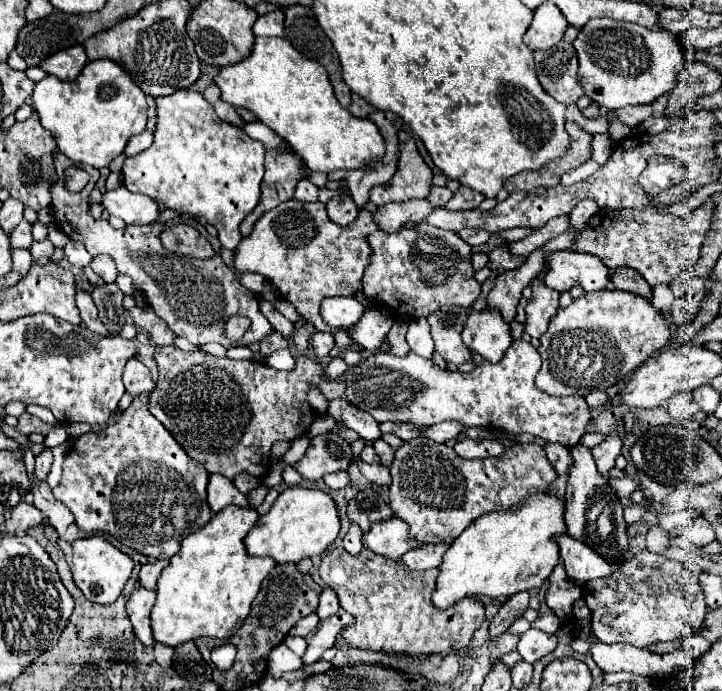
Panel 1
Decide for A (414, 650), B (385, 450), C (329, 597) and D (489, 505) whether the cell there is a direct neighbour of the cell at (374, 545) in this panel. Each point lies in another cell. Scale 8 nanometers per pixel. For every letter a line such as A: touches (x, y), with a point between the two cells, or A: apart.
A: touches (381, 554)
B: apart
C: apart
D: touches (408, 529)

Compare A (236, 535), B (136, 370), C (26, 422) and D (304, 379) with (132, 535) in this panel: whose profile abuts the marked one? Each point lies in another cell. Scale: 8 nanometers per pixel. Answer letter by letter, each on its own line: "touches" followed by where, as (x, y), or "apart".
A: touches (189, 534)
B: touches (141, 394)
C: apart
D: touches (174, 438)

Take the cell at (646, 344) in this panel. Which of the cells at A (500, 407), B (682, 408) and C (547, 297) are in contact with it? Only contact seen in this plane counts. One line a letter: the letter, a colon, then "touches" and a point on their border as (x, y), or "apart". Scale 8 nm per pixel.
A: touches (545, 391)
B: apart
C: touches (548, 322)

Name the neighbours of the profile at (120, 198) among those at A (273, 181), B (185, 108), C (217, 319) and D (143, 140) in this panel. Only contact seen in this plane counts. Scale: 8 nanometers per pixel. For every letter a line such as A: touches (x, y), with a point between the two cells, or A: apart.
A: apart
B: touches (143, 194)
C: touches (141, 224)
D: apart

